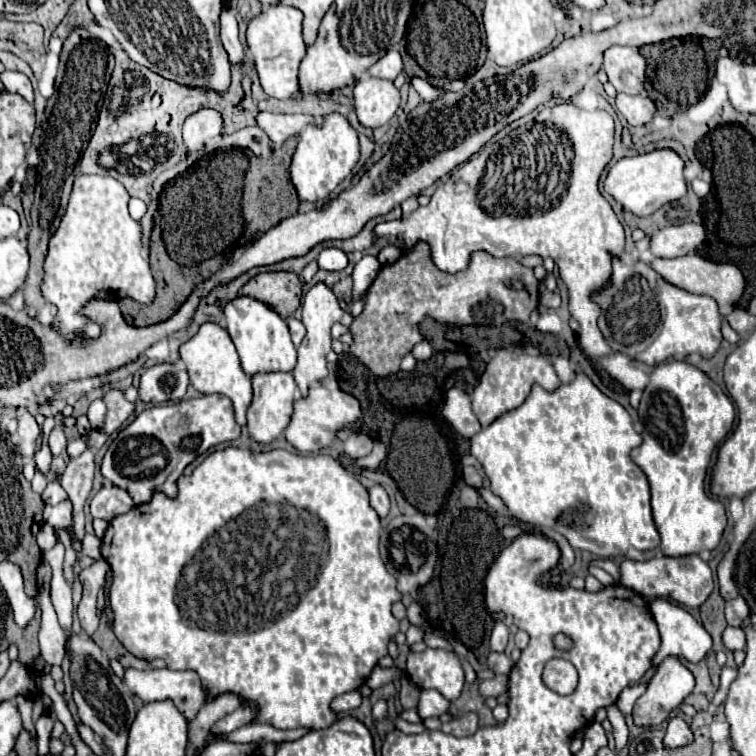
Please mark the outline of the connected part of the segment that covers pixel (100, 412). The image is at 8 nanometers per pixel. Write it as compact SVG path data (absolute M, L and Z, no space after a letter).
M102 399L93 401L88 409L88 419L92 429L99 429L106 419L106 405Z

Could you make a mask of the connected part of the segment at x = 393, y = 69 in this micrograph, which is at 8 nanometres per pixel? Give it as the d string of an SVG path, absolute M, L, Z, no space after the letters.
M396 49L388 51L382 59L378 59L378 61L368 69L368 73L370 73L372 77L380 77L380 79L388 79L388 81L394 81L396 75L402 73L402 71L404 71L404 61L402 61L402 55L400 55Z

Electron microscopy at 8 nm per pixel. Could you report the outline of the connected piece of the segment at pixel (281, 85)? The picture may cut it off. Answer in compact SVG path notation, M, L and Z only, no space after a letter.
M272 5L266 13L254 17L248 23L246 39L250 55L256 63L260 83L270 97L276 99L294 99L300 95L298 89L298 65L304 59L304 45L298 45L298 37L302 35L302 13L294 7Z

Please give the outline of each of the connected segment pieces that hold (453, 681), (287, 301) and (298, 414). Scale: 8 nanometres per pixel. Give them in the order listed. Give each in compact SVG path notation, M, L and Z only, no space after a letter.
M426 649L422 653L410 653L406 671L408 671L408 677L414 685L418 685L420 689L436 689L450 701L458 699L462 693L462 687L464 687L462 661L458 659L456 653L450 653L446 649Z
M294 271L258 273L242 287L242 295L262 299L264 303L270 303L270 307L274 307L282 317L288 317L300 305L302 279Z
M320 383L310 385L308 395L300 397L294 401L294 411L290 417L288 427L284 429L284 437L304 453L324 449L334 443L334 431L336 429L346 429L350 423L354 423L360 417L360 403L354 395L344 393L340 389L330 391Z

